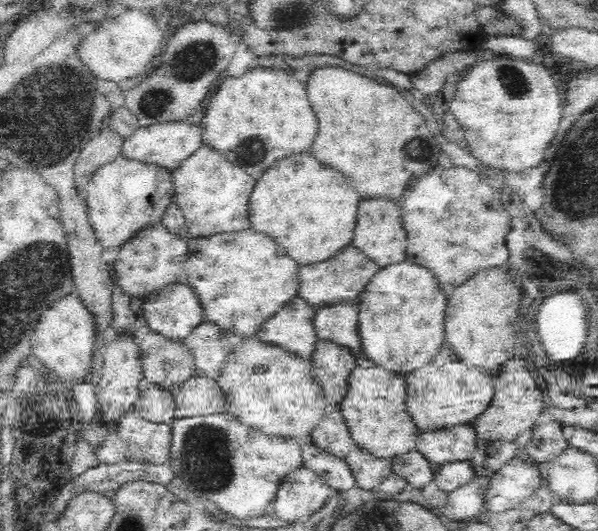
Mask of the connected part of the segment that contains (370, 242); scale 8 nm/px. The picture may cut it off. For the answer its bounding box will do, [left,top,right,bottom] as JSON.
[354,198,406,266]

